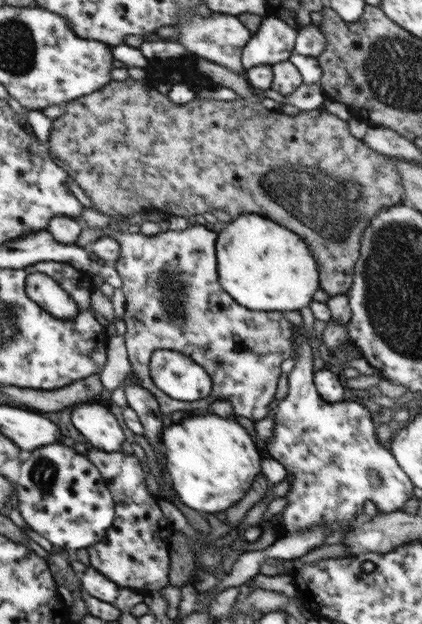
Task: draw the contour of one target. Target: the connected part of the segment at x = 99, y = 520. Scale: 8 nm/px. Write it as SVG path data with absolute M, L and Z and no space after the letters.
M61 442L36 447L28 452L28 458L22 462L22 470L18 476L18 511L31 532L43 536L60 550L75 552L79 548L88 548L100 542L112 526L115 503L106 486L106 481L98 467L94 466L87 454L81 455Z

